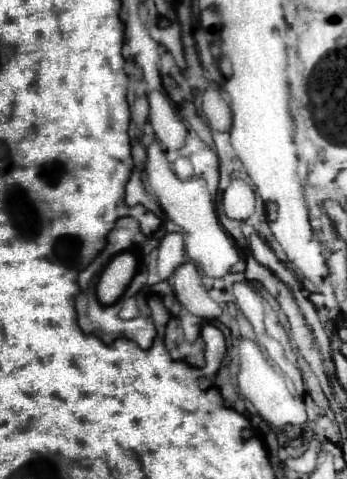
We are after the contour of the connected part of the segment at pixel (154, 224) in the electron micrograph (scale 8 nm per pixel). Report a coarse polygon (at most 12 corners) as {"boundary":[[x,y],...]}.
{"boundary":[[153,211],[139,217],[141,229],[159,229],[161,219]]}

